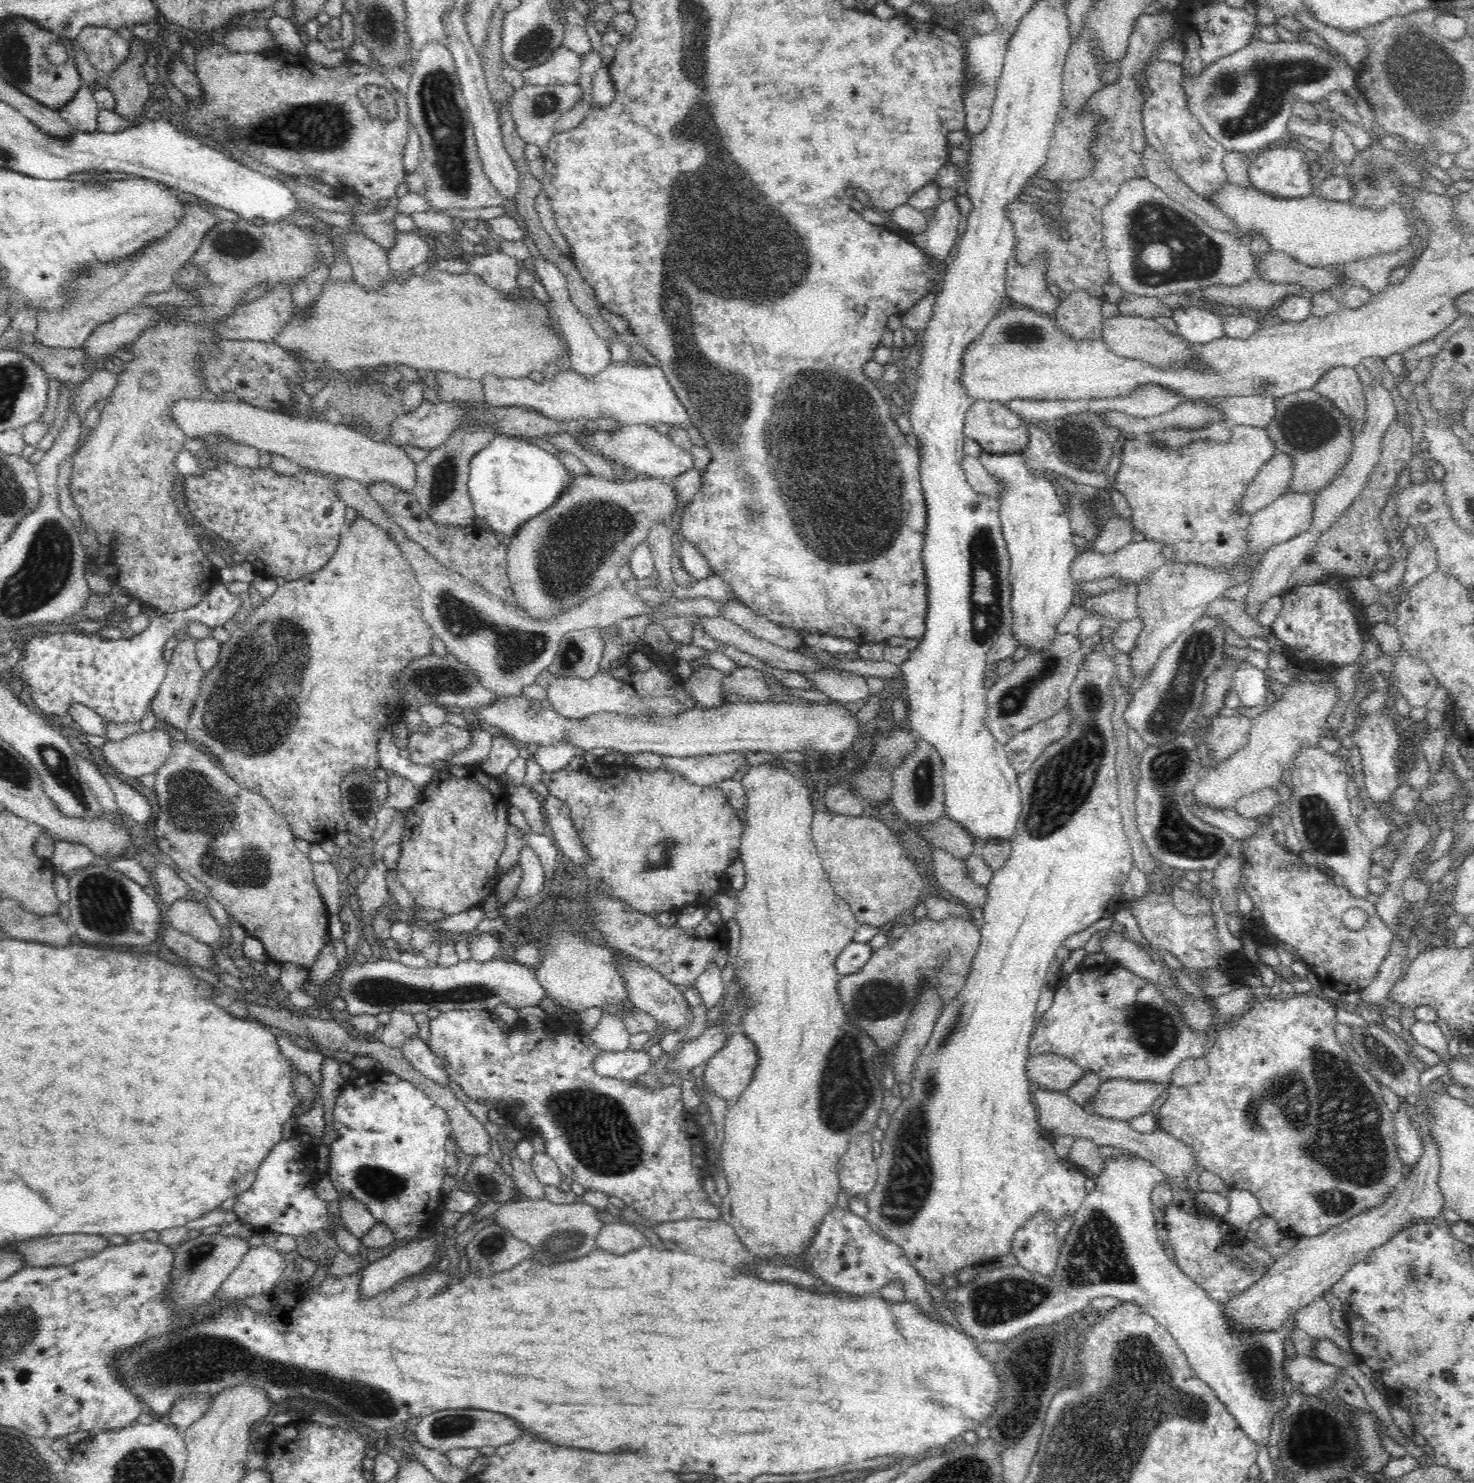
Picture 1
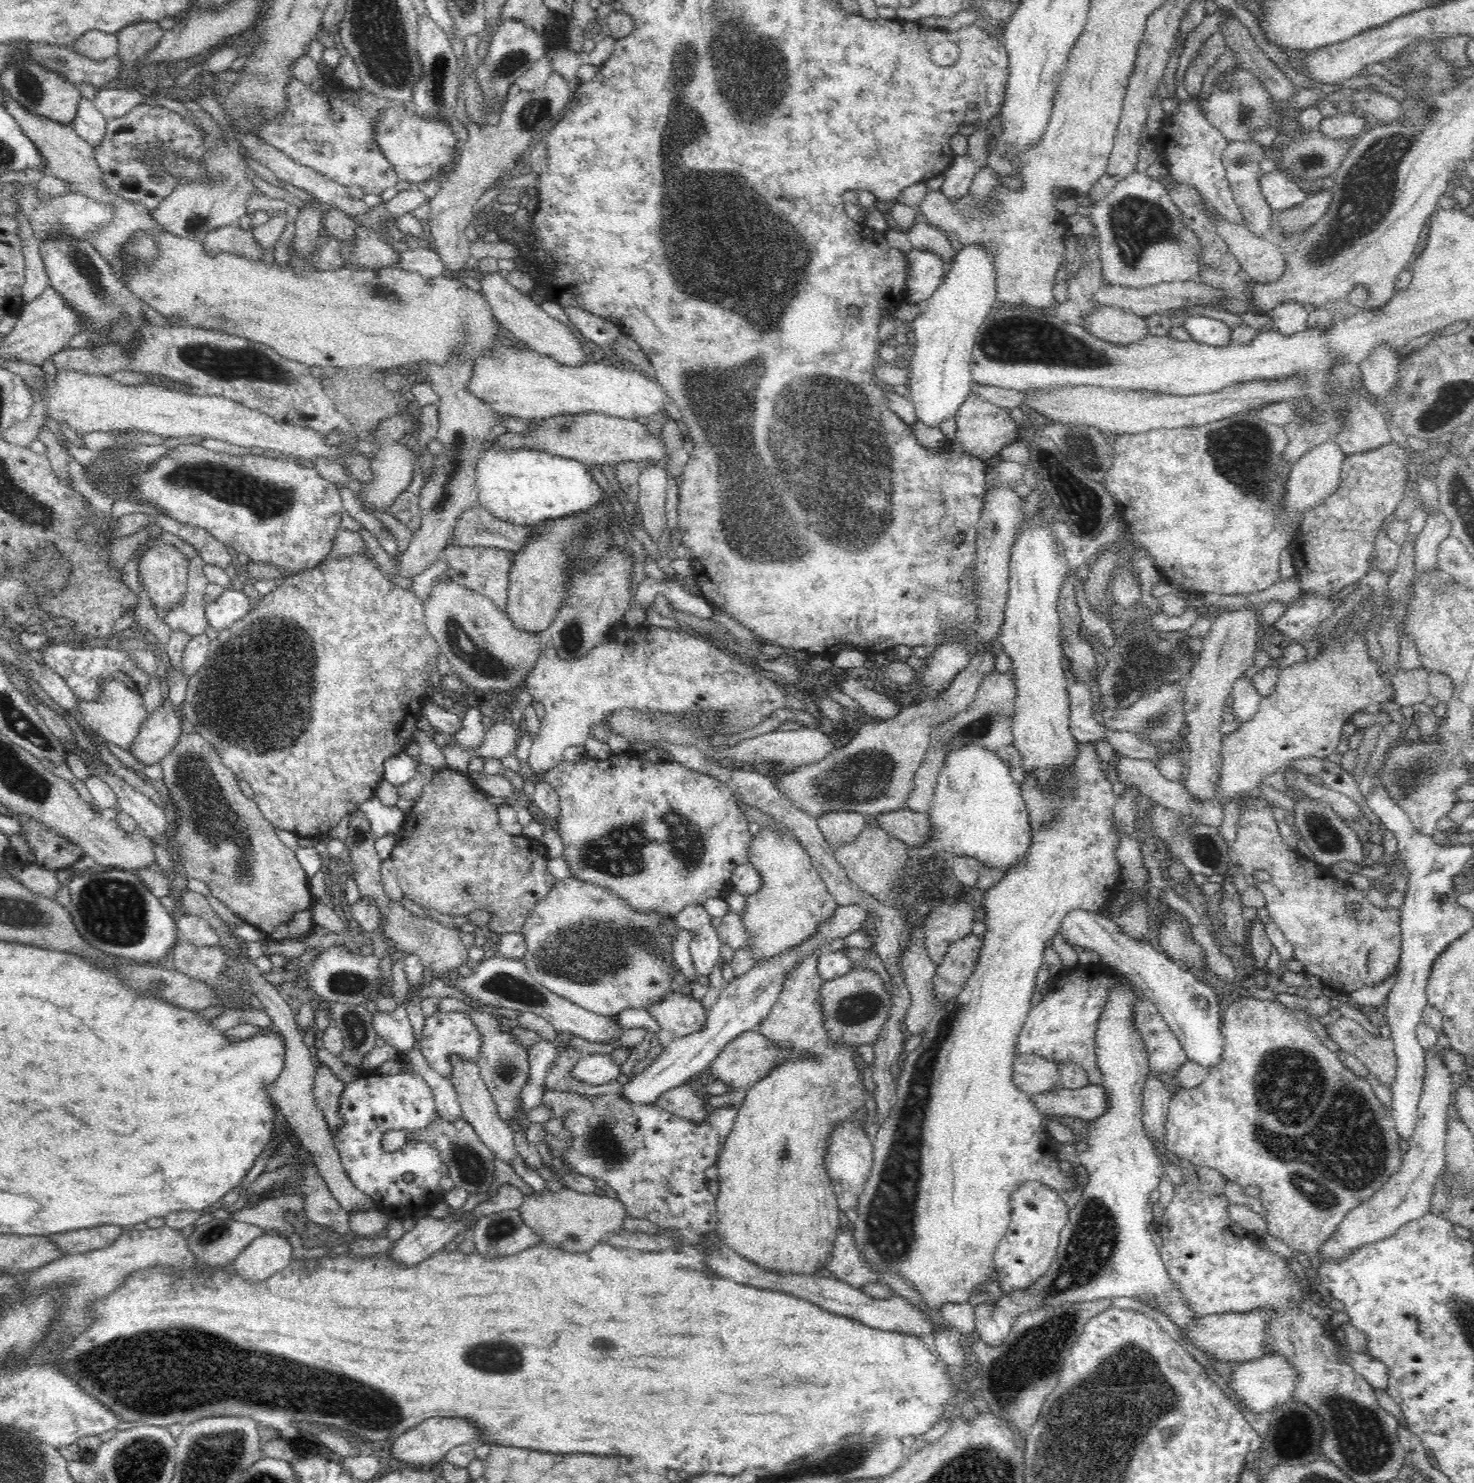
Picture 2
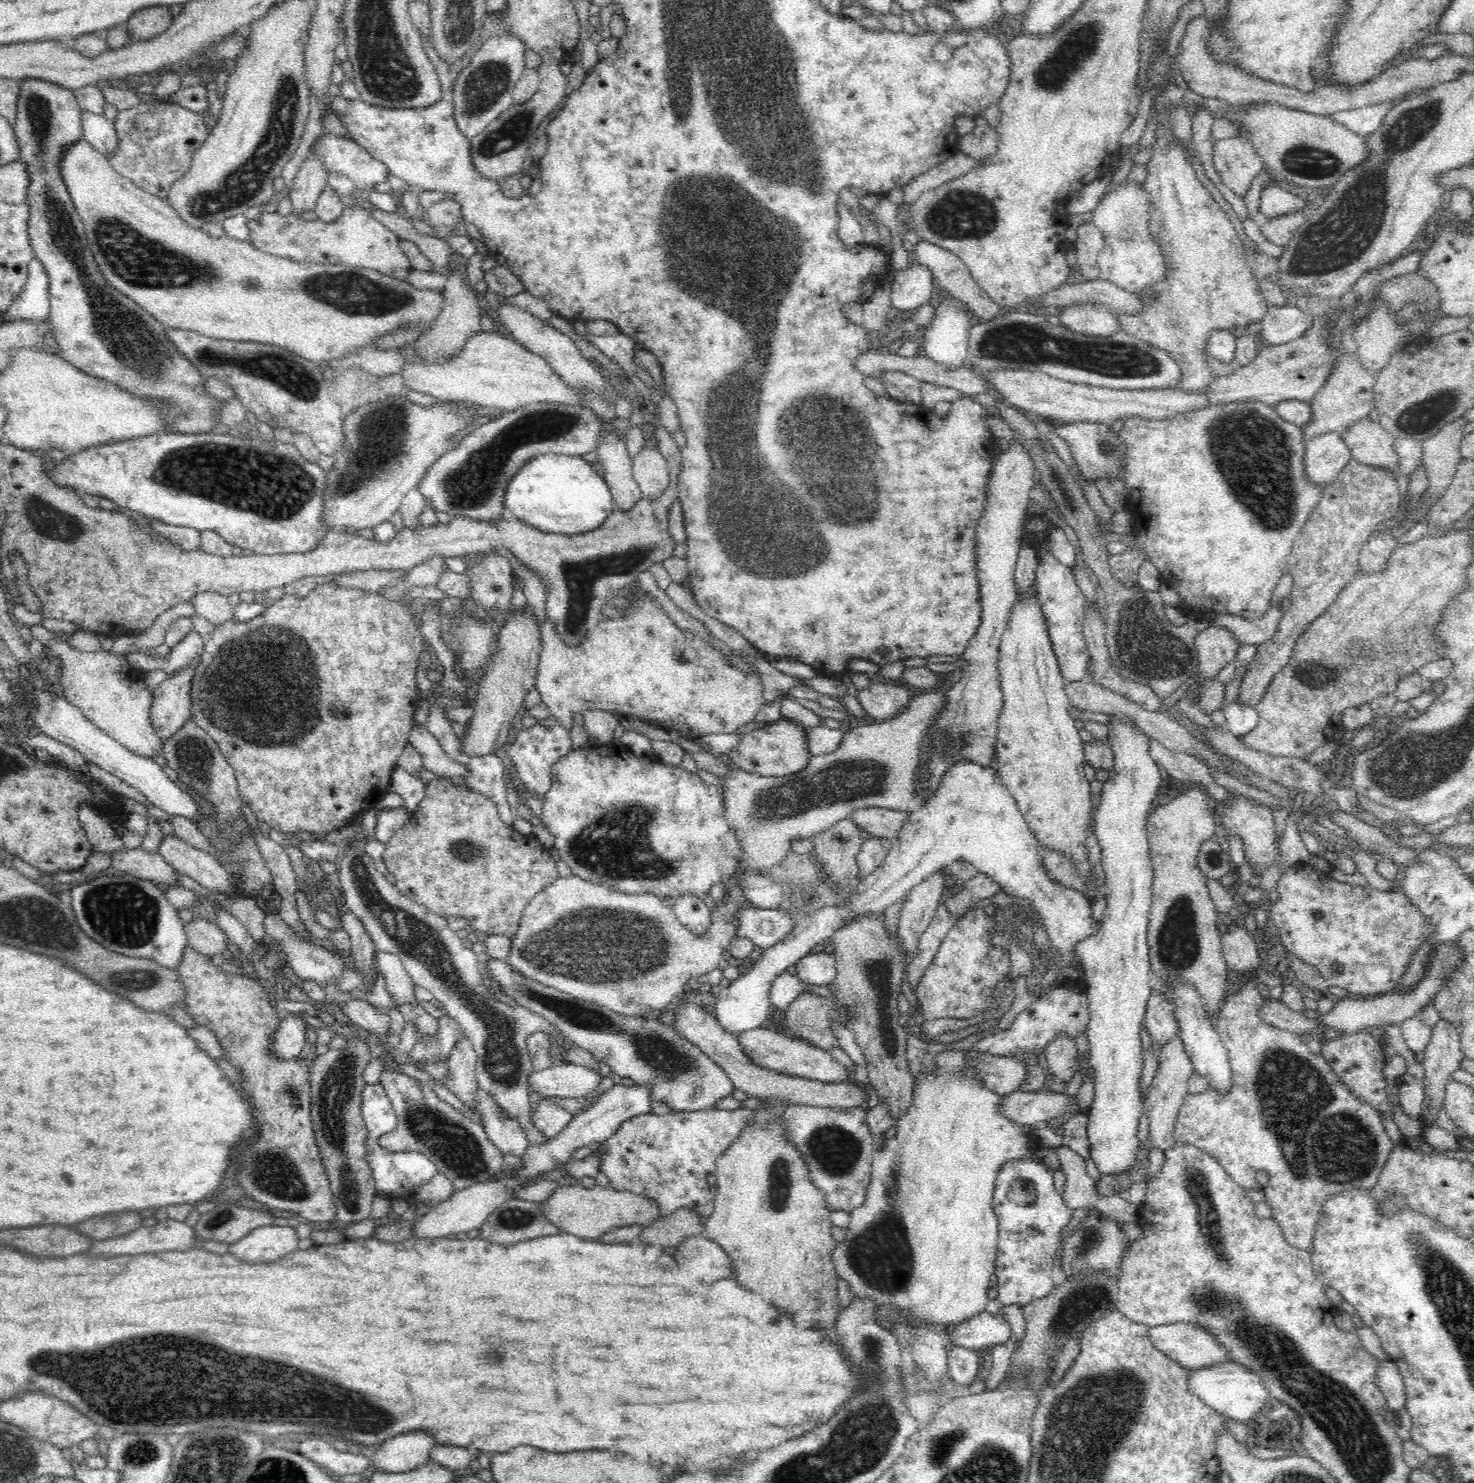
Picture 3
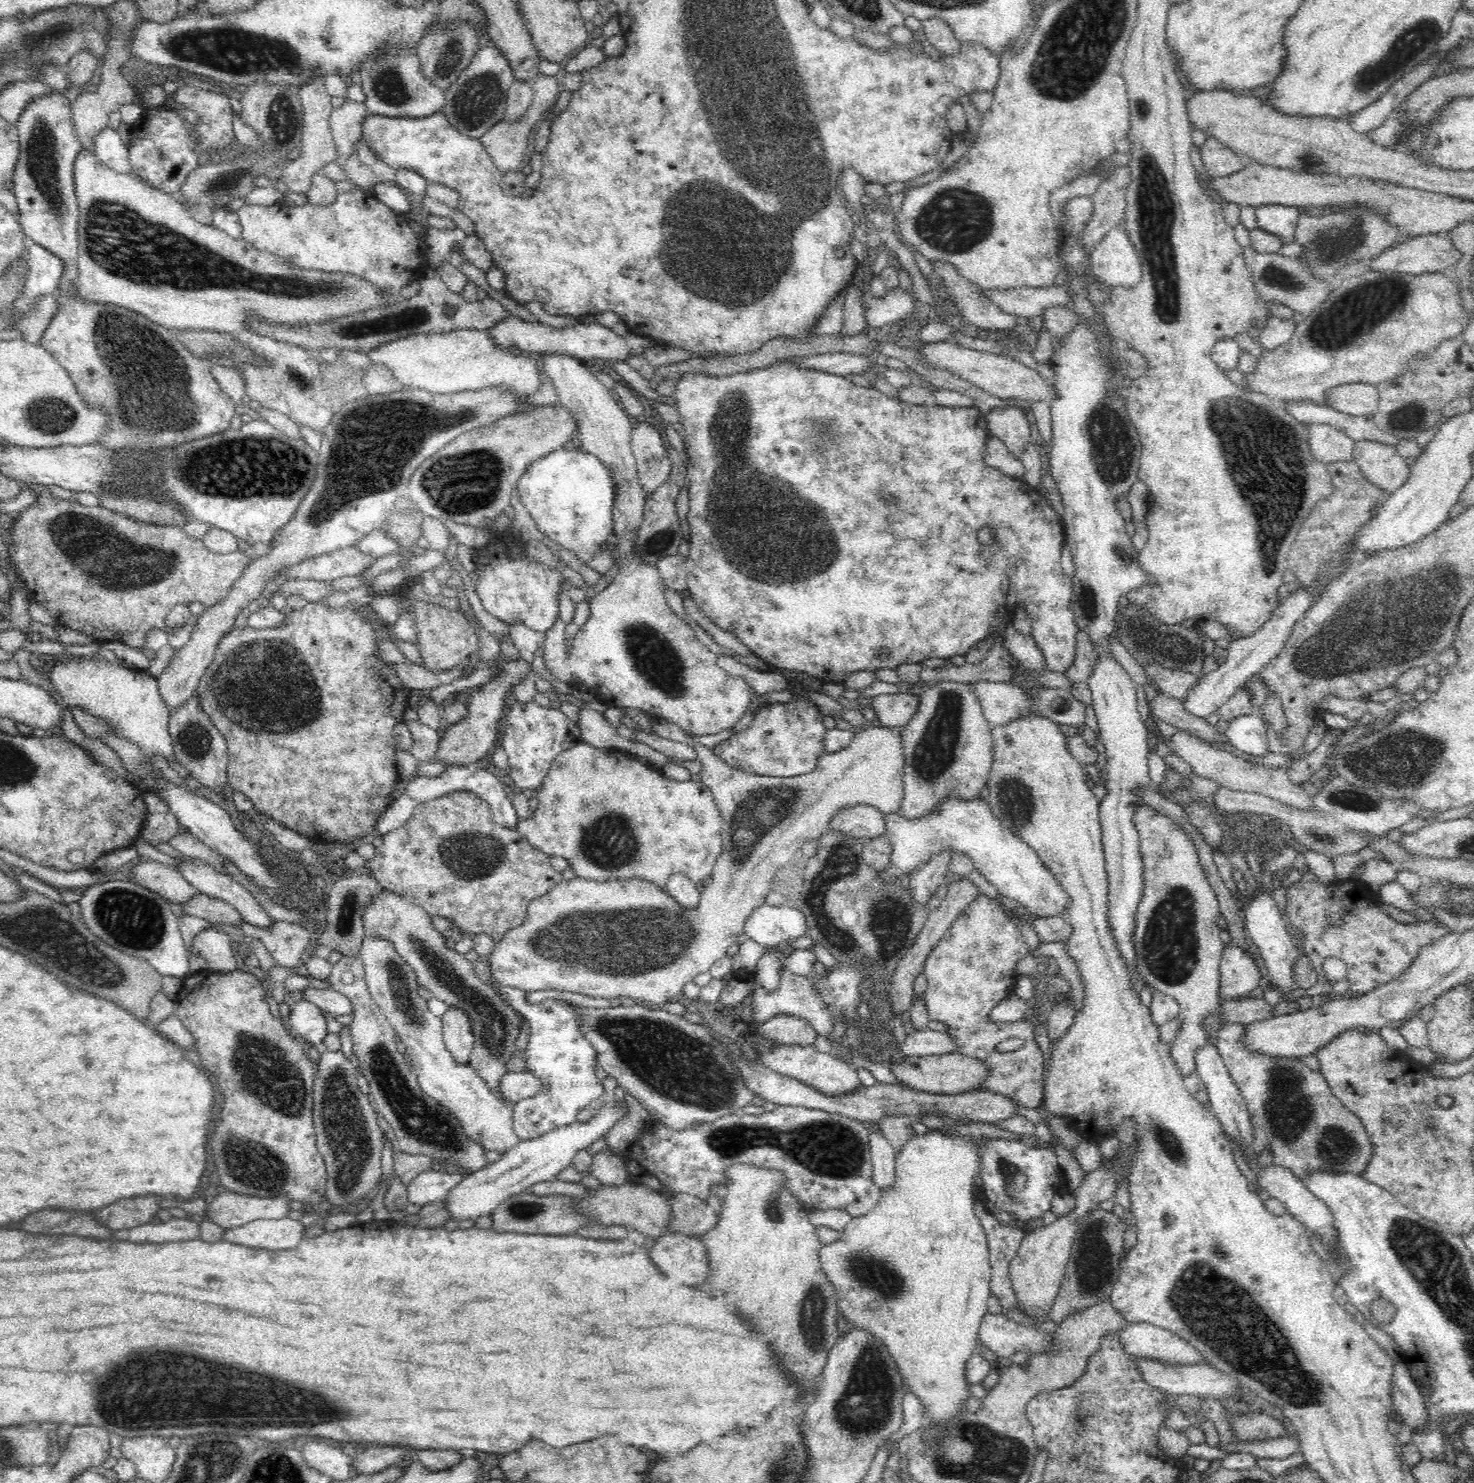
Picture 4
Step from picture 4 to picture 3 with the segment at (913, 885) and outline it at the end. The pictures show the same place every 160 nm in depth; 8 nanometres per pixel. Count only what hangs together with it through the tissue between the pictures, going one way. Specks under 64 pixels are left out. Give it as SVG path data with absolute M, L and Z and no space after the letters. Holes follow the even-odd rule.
M944 871L928 876L905 896L897 935L910 959L920 952L920 938L931 926L933 917L944 894Z

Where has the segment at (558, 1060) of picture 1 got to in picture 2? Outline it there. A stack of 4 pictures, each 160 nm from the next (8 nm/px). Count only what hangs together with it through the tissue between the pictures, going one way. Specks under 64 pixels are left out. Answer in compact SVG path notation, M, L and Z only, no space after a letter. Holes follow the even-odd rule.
M436 1012L425 1017L425 1023L419 1041L421 1052L428 1065L438 1074L446 1078L452 1076L452 1066L458 1062L478 1064L480 1048L482 1048L482 1035L470 1015L466 1012ZM544 1090L541 1104L548 1106L551 1113L551 1118L562 1118L564 1120L564 1128L570 1130L572 1140L571 1146L568 1150L563 1152L563 1160L568 1162L568 1166L572 1169L572 1172L576 1174L582 1174L582 1176L589 1176L591 1179L598 1178L598 1180L604 1180L612 1190L617 1192L617 1199L624 1204L627 1210L627 1214L634 1218L646 1219L654 1222L656 1226L661 1229L669 1230L682 1230L686 1235L697 1236L699 1233L705 1233L708 1231L716 1231L716 1224L718 1224L718 1215L716 1215L716 1195L712 1195L708 1189L708 1179L704 1175L704 1170L713 1164L716 1164L719 1159L719 1154L723 1149L723 1144L728 1134L734 1126L738 1109L734 1106L724 1106L716 1109L710 1116L706 1116L704 1120L696 1123L695 1121L682 1118L676 1114L672 1114L664 1108L658 1106L656 1103L644 1104L634 1103L626 1097L622 1097L618 1094L599 1094L599 1095L580 1095L576 1093L563 1092L560 1090Z

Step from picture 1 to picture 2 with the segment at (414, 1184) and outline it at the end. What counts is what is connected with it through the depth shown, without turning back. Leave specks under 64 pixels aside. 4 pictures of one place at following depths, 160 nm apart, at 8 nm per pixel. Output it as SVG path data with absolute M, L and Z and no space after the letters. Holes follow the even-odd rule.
M380 1072L360 1075L354 1082L345 1084L344 1090L340 1094L339 1113L345 1121L335 1132L333 1139L341 1163L356 1188L372 1198L375 1209L381 1210L391 1217L406 1217L412 1221L416 1214L420 1214L422 1210L430 1210L428 1206L432 1206L432 1201L437 1200L442 1194L439 1190L440 1178L442 1178L441 1169L443 1168L440 1151L434 1149L426 1141L408 1141L396 1152L386 1152L382 1148L382 1136L386 1132L421 1130L438 1116L436 1104L434 1103L434 1094L424 1078L419 1073L406 1074L404 1072L392 1075L383 1075Z

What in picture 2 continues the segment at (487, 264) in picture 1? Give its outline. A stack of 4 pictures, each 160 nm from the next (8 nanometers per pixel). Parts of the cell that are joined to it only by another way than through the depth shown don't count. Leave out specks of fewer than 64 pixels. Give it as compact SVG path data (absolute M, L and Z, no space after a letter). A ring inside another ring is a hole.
M500 270L491 274L483 274L481 280L482 292L491 305L497 322L504 326L516 339L525 343L532 351L540 355L551 357L564 366L584 366L589 362L582 347L582 339L562 322L548 315L541 307L535 304L529 294L520 293L516 287L506 281L506 275Z

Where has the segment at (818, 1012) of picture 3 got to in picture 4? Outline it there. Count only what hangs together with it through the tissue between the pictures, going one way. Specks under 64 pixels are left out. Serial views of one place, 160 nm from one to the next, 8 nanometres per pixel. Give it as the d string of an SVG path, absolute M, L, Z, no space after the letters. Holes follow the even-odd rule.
M790 1014L778 1015L764 1022L757 1033L776 1045L796 1044L803 1047L813 1045L818 1036L806 1019Z

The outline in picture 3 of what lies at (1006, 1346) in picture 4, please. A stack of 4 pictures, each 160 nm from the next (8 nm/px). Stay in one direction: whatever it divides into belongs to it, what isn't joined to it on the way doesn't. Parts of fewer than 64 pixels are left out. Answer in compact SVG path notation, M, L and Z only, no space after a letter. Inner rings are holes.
M988 1311L956 1326L948 1326L948 1338L954 1345L980 1352L1004 1344L1012 1333L1010 1324L1001 1314L993 1316Z

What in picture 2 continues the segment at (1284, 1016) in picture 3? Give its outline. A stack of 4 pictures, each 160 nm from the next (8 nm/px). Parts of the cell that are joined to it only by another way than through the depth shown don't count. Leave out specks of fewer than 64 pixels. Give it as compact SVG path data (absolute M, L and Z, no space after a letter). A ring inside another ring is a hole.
M1342 1016L1326 1031L1342 1051L1356 1056L1382 1083L1394 1084L1398 1066L1392 1037L1372 1035L1358 1022Z

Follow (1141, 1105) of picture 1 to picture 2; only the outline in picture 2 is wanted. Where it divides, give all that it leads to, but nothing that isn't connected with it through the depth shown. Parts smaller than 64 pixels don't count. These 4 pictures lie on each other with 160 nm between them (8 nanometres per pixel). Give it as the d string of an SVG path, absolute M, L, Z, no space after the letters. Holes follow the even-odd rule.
M1089 1084L1076 1090L1055 1088L1032 1095L1043 1118L1080 1118L1094 1121L1108 1110L1108 1093L1102 1085Z

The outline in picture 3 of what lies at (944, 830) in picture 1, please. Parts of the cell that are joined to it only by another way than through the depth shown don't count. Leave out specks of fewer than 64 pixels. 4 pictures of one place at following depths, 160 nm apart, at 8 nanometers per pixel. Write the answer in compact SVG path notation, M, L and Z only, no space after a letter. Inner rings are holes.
M873 807L855 811L850 818L868 837L896 840L898 832L904 828L910 814L910 812Z

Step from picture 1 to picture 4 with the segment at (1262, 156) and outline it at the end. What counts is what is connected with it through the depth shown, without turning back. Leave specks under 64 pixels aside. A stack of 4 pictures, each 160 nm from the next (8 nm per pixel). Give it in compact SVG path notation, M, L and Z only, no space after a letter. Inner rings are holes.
M1267 204L1255 208L1257 225L1260 229L1282 239L1282 244L1294 240L1302 209L1295 206Z

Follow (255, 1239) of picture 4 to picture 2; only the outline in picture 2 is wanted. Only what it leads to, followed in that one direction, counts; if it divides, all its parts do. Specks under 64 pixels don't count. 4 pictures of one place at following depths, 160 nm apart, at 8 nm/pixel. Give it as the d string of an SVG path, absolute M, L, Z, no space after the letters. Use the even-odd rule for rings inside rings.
M262 1235L252 1240L236 1257L234 1274L246 1281L260 1283L290 1266L293 1247L284 1235Z

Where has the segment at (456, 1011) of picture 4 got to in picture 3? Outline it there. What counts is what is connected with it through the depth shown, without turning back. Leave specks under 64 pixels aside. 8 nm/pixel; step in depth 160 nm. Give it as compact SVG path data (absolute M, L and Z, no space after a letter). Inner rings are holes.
M460 1036L456 1042L452 1055L447 1064L447 1076L445 1087L456 1095L456 1098L469 1106L474 1114L478 1114L476 1109L476 1090L479 1083L476 1078L477 1052L472 1043L465 1036Z

